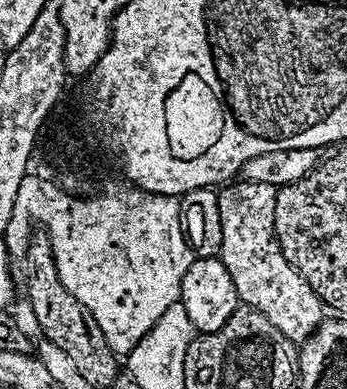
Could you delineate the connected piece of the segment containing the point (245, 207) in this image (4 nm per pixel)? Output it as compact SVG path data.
M241 180L231 181L218 190L222 229L220 257L224 268L228 268L228 276L232 276L232 284L236 284L239 303L264 312L289 342L301 344L311 338L316 327L324 321L324 303L308 280L288 264L274 235L277 195L277 186Z

